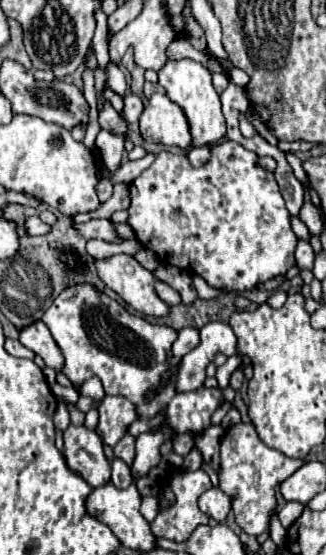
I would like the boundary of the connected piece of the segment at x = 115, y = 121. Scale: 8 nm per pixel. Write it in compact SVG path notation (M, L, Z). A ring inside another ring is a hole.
M107 102L103 106L103 110L99 112L99 124L103 130L109 130L113 134L119 134L123 138L129 136L129 128L127 128L127 122L121 118L121 114Z

